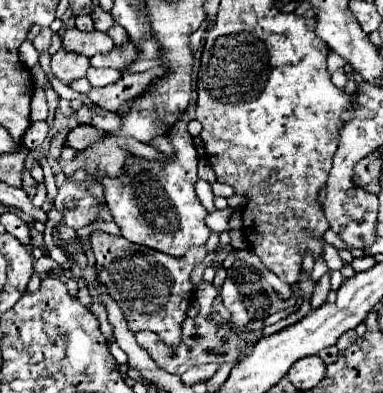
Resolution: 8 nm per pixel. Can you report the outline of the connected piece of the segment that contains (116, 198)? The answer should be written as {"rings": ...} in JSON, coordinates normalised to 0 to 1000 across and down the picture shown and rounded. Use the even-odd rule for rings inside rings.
{"rings":[[[478,285],[467,295],[467,305],[457,310],[452,331],[441,336],[441,361],[457,372],[462,402],[436,402],[436,412],[420,417],[420,412],[394,412],[394,407],[352,397],[352,402],[332,407],[321,448],[269,458],[274,514],[290,534],[300,570],[316,580],[316,601],[332,606],[337,616],[415,636],[415,641],[457,651],[457,656],[473,656],[499,626],[535,626],[551,601],[551,585],[535,570],[540,534],[525,524],[525,514],[509,494],[509,473],[504,473],[514,458],[514,387],[509,387],[504,351],[488,336],[488,316],[493,316],[493,290]]]}

